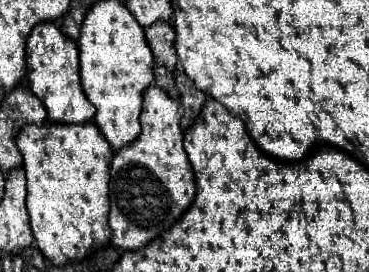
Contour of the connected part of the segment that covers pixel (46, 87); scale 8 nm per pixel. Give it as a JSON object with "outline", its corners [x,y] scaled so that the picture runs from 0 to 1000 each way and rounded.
{"outline":[[[117,77],[84,114],[68,188],[73,188],[68,224],[79,327],[117,371],[133,445],[160,452],[230,452],[236,438],[252,445],[257,393],[236,371],[214,305],[214,210],[203,151],[171,136],[171,121],[154,107],[144,77]]]}

